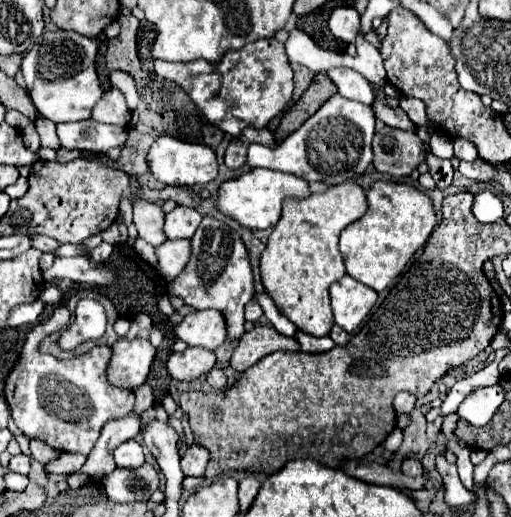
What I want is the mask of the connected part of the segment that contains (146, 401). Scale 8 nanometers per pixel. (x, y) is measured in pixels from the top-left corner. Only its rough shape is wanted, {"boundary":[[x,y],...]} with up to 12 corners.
{"boundary":[[142,384],[136,394],[134,414],[142,416],[154,404],[152,388]]}

